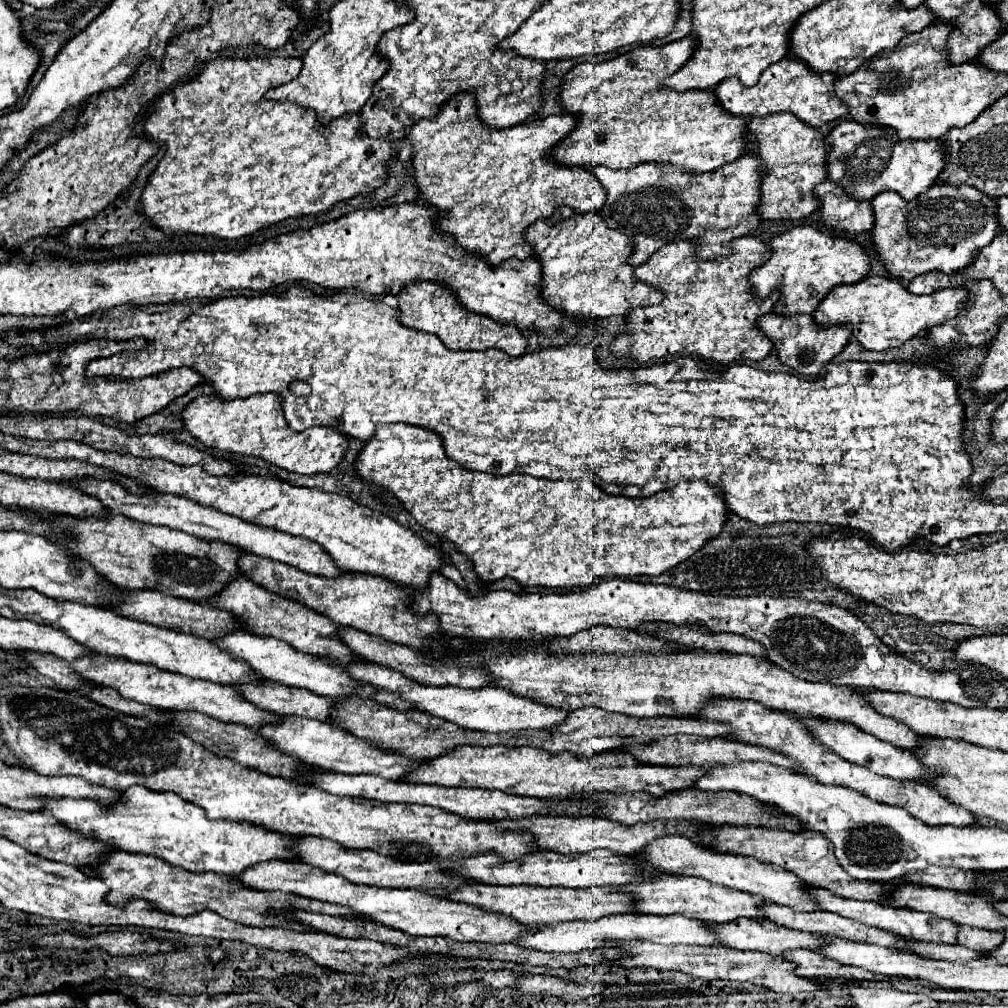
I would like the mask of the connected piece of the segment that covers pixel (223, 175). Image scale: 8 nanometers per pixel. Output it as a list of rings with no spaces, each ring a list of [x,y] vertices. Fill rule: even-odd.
[[[217,57],[205,63],[195,79],[165,93],[145,123],[147,135],[163,141],[167,151],[141,195],[143,215],[163,233],[183,231],[237,239],[289,217],[315,215],[339,201],[385,185],[387,167],[401,149],[393,139],[369,137],[359,113],[339,117],[333,125],[321,129],[313,109],[265,99],[271,87],[293,81],[301,67],[303,61],[299,57]]]

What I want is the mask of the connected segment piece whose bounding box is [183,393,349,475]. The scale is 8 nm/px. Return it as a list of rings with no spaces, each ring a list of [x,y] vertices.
[[[263,393],[235,401],[225,401],[221,397],[197,397],[183,411],[183,421],[193,437],[215,451],[261,457],[301,475],[329,473],[343,461],[349,447],[349,437],[333,427],[311,427],[301,433],[293,431],[285,421],[281,397],[275,393]]]

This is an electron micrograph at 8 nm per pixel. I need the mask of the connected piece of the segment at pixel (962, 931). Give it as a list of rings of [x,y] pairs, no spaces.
[[[967,925],[959,927],[959,943],[967,949],[979,951],[979,953],[991,953],[1001,945],[1003,931],[985,931],[985,929],[973,929]]]

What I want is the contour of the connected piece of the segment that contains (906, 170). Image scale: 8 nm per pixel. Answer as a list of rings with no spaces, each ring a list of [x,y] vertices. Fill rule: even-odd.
[[[841,121],[829,135],[829,155],[827,171],[829,179],[841,183],[849,197],[853,199],[873,199],[879,193],[895,191],[905,201],[917,199],[925,189],[929,189],[941,169],[945,167],[943,141],[901,141],[895,129],[885,129],[883,125],[861,125],[857,121]]]

